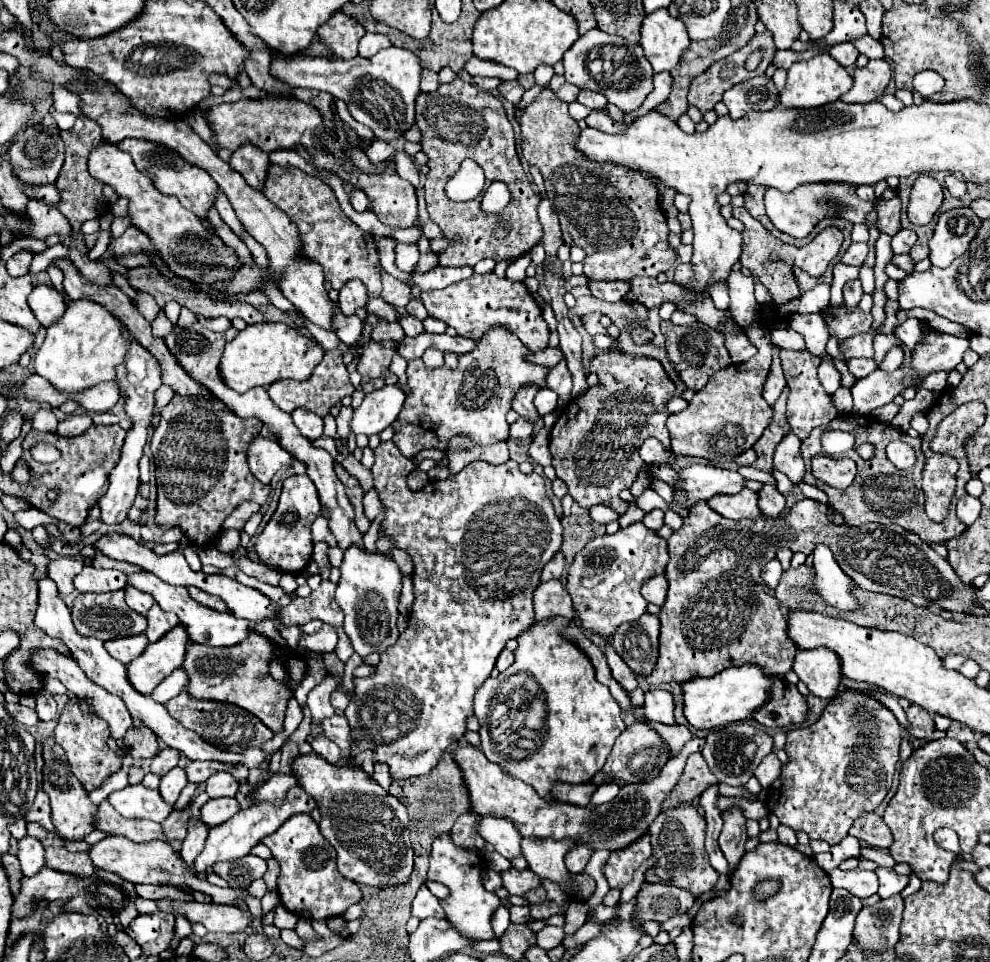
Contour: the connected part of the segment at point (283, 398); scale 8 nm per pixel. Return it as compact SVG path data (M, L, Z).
M330 350L326 352L326 356L322 358L322 362L314 368L312 376L308 380L296 382L296 380L278 380L274 384L268 386L268 394L272 398L272 402L286 412L294 412L298 408L306 408L318 416L328 416L330 408L340 404L346 396L352 396L354 386L348 380L348 370L346 364L342 362L342 352L340 350Z

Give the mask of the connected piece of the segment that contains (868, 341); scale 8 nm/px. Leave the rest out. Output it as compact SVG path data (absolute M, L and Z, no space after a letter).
M876 330L874 332L856 334L856 336L840 342L840 350L842 350L844 360L850 360L850 358L872 358L874 356L874 348L872 348L874 338L876 338Z

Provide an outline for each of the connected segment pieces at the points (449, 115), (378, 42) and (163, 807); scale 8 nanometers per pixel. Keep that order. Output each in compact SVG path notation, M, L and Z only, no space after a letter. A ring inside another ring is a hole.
M456 78L450 84L440 84L436 92L420 92L416 98L416 126L422 132L422 152L428 156L428 176L426 176L426 204L430 220L436 222L446 238L458 234L462 238L460 246L450 246L440 254L442 266L474 266L484 258L508 260L530 252L542 238L542 226L536 214L540 196L534 194L532 184L518 160L514 130L506 118L502 102L474 84ZM472 158L478 162L486 174L486 188L494 180L508 184L512 192L512 202L502 210L502 214L484 214L480 210L480 200L454 202L446 196L446 182L456 174L460 164ZM500 224L508 224L508 234L504 238L496 236Z
M364 34L360 40L360 56L362 58L372 58L376 52L380 52L382 48L388 48L392 42L388 36L382 34Z
M144 784L126 786L118 792L108 796L108 802L120 812L124 818L138 818L138 820L152 820L162 822L172 806L168 806L158 790L150 790Z

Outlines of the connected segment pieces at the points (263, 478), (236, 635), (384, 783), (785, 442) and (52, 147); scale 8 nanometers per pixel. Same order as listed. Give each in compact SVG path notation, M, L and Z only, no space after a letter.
M258 436L254 444L250 444L248 464L250 464L250 472L254 472L254 476L262 484L270 484L270 478L282 468L292 470L294 474L308 472L308 466L296 460L290 452L286 452L274 438L262 438L262 436Z
M150 572L128 574L128 584L138 588L138 590L142 590L142 592L152 594L152 598L156 600L156 604L160 604L162 610L174 612L180 618L180 622L186 624L186 632L188 632L192 642L208 644L208 646L232 646L232 644L242 642L248 636L248 630L250 630L248 628L250 626L248 620L240 620L240 618L234 618L230 612L216 612L216 610L210 610L206 606L196 604L194 600L190 600L188 590L184 586L166 584L164 580L160 580L158 576L154 576Z
M376 762L374 764L373 778L386 791L388 791L388 789L393 781L389 774L389 767L386 764L379 763L379 762Z
M789 433L782 438L774 450L774 468L786 474L794 484L802 482L806 472L800 447L800 439L794 433Z
M42 124L28 126L22 134L16 136L12 146L8 148L8 162L12 164L14 176L18 178L20 184L26 184L26 186L54 184L64 162L64 144L62 144L62 138L58 136L58 128L42 126Z

